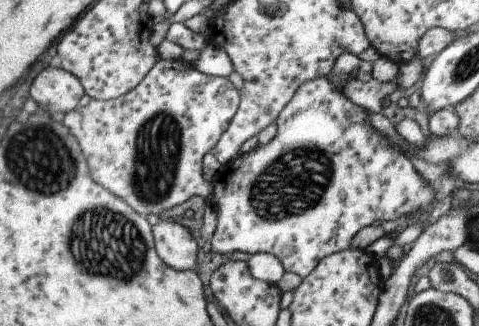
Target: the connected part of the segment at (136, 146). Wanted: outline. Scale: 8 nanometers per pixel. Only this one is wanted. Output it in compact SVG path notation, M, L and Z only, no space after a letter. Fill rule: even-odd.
M157 58L156 63L146 72L146 75L136 84L128 93L120 97L109 99L108 101L90 100L84 107L76 106L70 110L63 118L62 123L72 132L72 135L77 139L80 149L86 158L86 165L88 165L88 173L92 177L92 181L100 187L104 187L106 191L110 191L112 195L116 195L118 199L122 199L125 205L128 205L134 213L146 217L152 213L159 215L164 210L168 210L176 205L180 205L192 195L204 198L206 201L210 193L212 193L212 186L210 178L205 176L201 171L201 163L203 157L211 151L216 145L220 136L225 133L228 124L231 122L232 116L236 113L239 104L239 95L235 87L229 80L223 77L209 76L200 73L192 63L186 60L173 59L162 60Z

